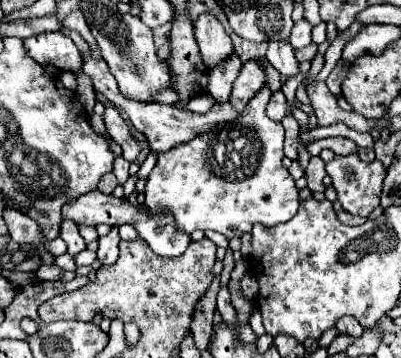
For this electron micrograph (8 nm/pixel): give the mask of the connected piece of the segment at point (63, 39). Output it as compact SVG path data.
M42 32L24 40L26 54L30 58L44 58L44 62L76 72L82 68L82 56L72 38L64 32Z

